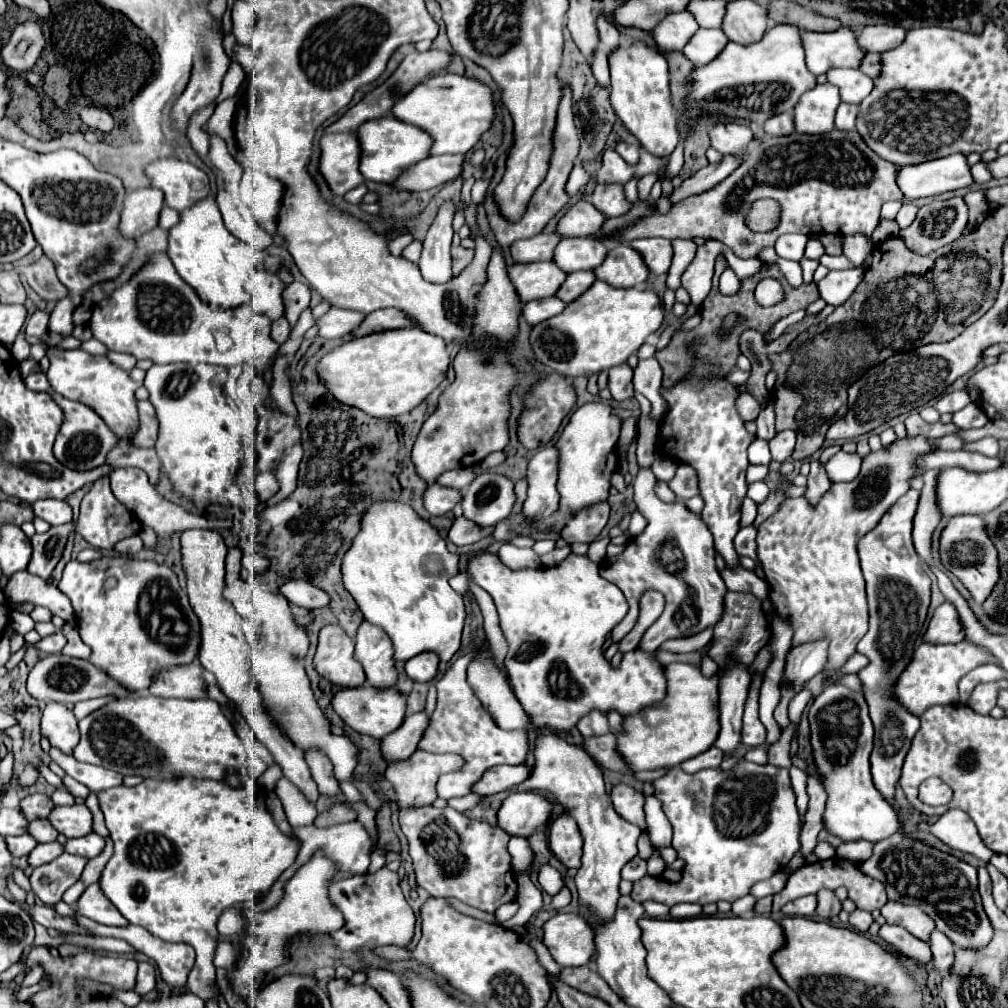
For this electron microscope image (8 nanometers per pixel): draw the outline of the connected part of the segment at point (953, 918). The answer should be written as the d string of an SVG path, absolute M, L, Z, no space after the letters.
M903 830L877 842L873 856L859 864L859 868L863 874L885 884L889 900L917 904L927 916L933 918L935 928L947 934L957 948L981 948L989 944L993 926L977 892L977 868L917 840L909 840Z

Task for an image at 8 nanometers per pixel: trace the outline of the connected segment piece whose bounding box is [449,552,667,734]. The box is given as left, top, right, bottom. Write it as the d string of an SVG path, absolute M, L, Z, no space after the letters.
M483 554L479 558L471 558L467 568L463 572L459 572L457 576L453 576L449 580L449 586L463 594L467 588L469 588L469 578L473 578L481 588L485 588L493 600L495 600L495 606L497 606L497 612L499 612L499 620L501 620L501 630L509 642L509 652L507 652L507 658L505 658L505 666L509 670L509 676L511 676L511 682L513 682L513 690L515 690L515 696L517 700L521 702L523 710L527 712L527 716L531 718L533 726L539 728L539 730L551 730L553 734L561 734L561 732L569 732L571 728L577 726L577 720L581 720L581 716L593 712L593 710L599 710L603 714L607 714L609 710L617 710L621 716L631 716L631 714L637 714L639 710L643 710L645 706L651 706L655 702L659 702L661 698L665 698L667 694L667 678L665 678L665 666L657 660L657 652L645 652L639 648L625 653L622 657L621 664L617 666L617 670L611 666L611 662L603 656L603 644L605 644L605 636L613 630L615 624L619 624L623 620L623 616L627 614L629 606L627 606L627 600L623 596L623 592L615 586L615 584L609 584L605 578L599 576L599 564L595 564L593 560L589 560L587 556L579 556L579 554L569 554L559 566L553 566L553 568L539 568L539 570L511 570L507 568L497 554Z

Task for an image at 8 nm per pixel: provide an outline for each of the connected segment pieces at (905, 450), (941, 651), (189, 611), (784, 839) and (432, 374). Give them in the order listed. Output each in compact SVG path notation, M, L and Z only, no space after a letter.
M925 436L895 440L887 448L869 452L863 458L859 476L853 482L833 484L817 506L811 506L803 496L785 500L781 504L781 508L759 526L757 558L763 564L775 610L779 610L779 616L783 620L787 620L791 624L791 628L795 630L791 646L799 646L807 640L829 638L829 662L825 666L825 672L821 672L821 676L815 676L813 680L809 680L805 686L815 696L821 694L823 688L827 688L827 682L825 682L827 672L841 666L855 652L857 642L867 632L869 614L867 614L867 598L865 598L865 580L863 580L863 572L861 572L859 556L857 556L857 540L859 540L859 536L865 536L865 532L873 530L879 524L881 516L911 488L909 486L911 478L915 478L915 474L919 470L917 458L925 456L933 450L935 450L935 446L931 446Z
M967 640L957 642L957 644L923 642L915 648L915 656L913 656L911 664L905 668L907 672L903 672L901 678L897 680L895 696L915 716L921 716L929 706L935 706L935 704L957 704L959 702L959 694L957 694L959 680L967 672L971 672L973 668L983 666L983 664L995 664L995 658L987 650L975 646Z
M101 556L99 560L93 560L93 562L79 562L79 560L71 560L67 562L61 580L57 584L57 588L71 600L73 608L75 608L75 616L77 616L77 624L79 624L79 634L83 638L85 644L91 646L93 654L91 654L91 662L97 664L99 668L103 668L109 676L113 676L117 682L121 682L127 690L131 692L145 692L153 680L153 676L165 668L165 666L175 666L175 664L191 664L199 652L199 644L201 644L201 624L193 612L193 608L189 606L189 600L187 600L187 594L183 592L183 588L179 586L179 580L177 580L177 574L165 566L165 564L157 564L157 562L151 562L151 560L135 560L135 558L129 558L129 556Z
M743 762L731 770L701 770L697 774L685 774L679 766L671 768L667 776L653 780L655 796L663 802L663 812L673 826L673 848L685 860L681 882L665 882L655 876L646 875L637 880L631 898L637 902L655 900L667 906L681 902L735 902L749 894L751 886L759 880L771 878L783 870L791 856L799 850L799 814L795 806L795 792L791 788L789 770L775 766L759 766Z
M411 326L341 344L319 360L317 374L341 404L361 408L375 418L393 418L419 406L447 378L449 364L451 354L445 340Z

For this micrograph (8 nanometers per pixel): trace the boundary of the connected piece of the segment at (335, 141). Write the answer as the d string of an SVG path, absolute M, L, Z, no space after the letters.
M357 132L325 134L321 138L319 170L335 194L343 196L363 182L359 156L361 144L357 140Z

